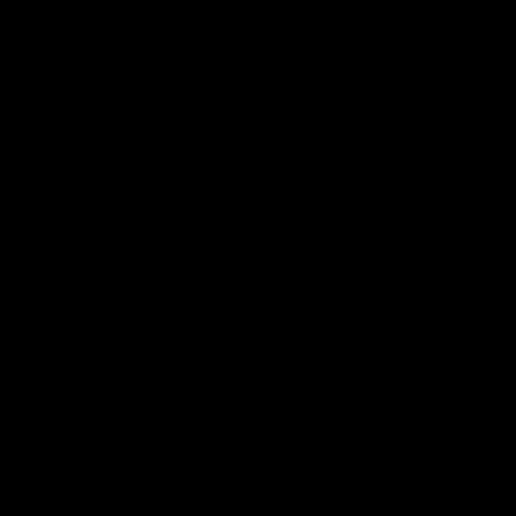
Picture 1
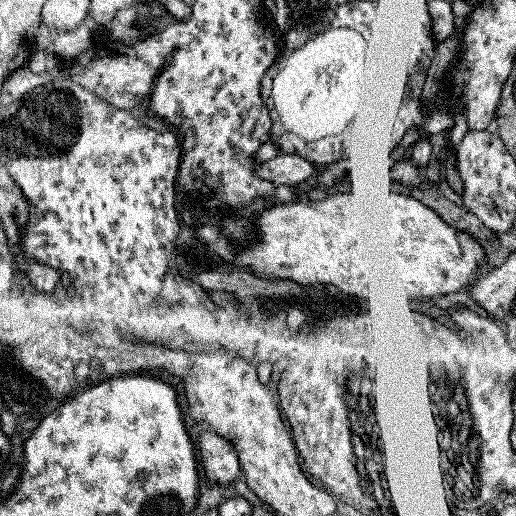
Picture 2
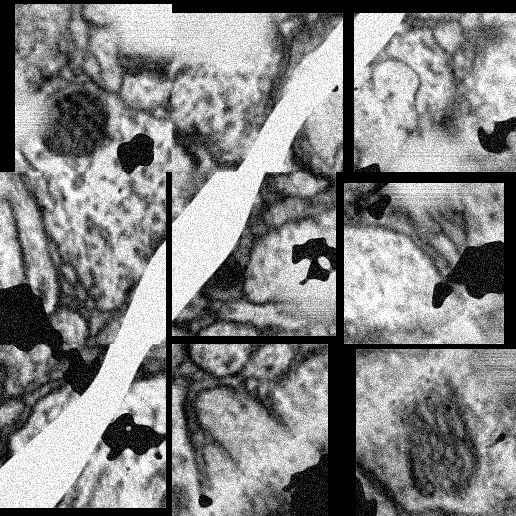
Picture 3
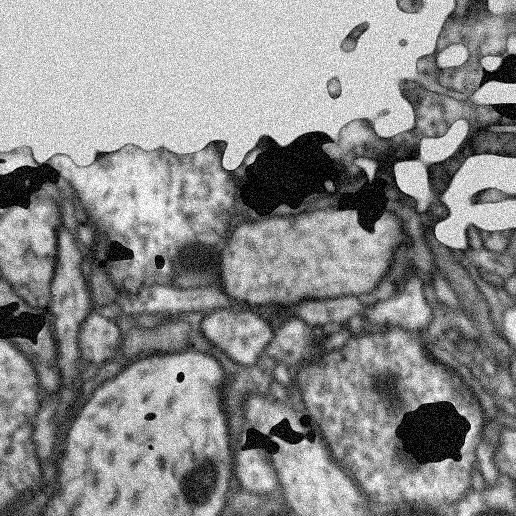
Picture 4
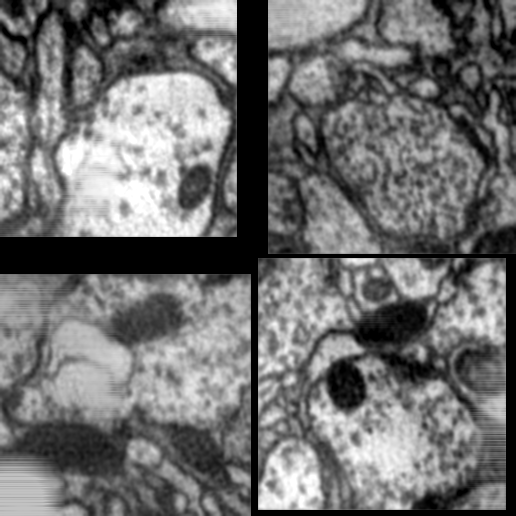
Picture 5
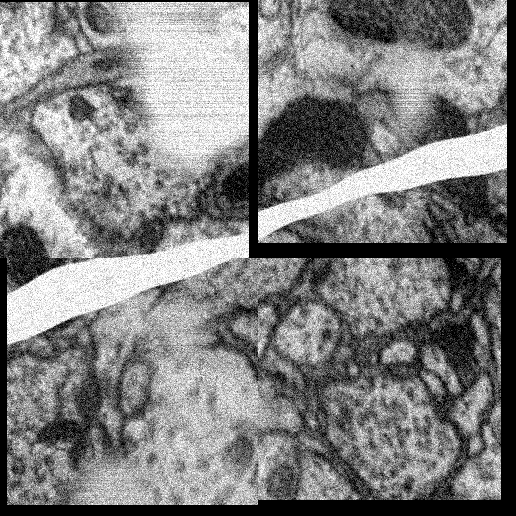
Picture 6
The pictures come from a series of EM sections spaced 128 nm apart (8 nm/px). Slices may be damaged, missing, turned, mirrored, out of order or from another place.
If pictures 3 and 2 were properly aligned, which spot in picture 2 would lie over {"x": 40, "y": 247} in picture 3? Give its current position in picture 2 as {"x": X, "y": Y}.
{"x": 31, "y": 246}

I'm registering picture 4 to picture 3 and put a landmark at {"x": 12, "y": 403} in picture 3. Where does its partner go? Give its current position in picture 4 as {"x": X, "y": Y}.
{"x": 43, "y": 416}

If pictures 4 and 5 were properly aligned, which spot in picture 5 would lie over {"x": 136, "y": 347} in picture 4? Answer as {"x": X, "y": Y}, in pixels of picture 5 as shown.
{"x": 115, "y": 67}

